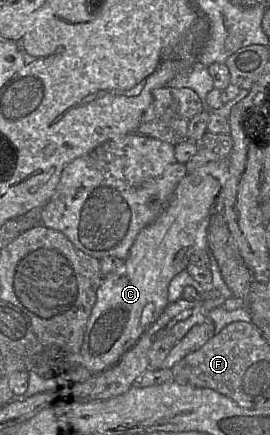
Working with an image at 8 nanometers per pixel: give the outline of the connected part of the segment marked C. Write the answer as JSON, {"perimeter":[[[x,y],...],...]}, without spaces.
{"perimeter":[[[229,157],[222,159],[217,162],[210,162],[193,173],[187,174],[176,186],[173,197],[170,200],[169,204],[165,208],[165,210],[160,214],[160,216],[153,221],[151,224],[144,227],[135,238],[128,256],[123,260],[122,265],[111,272],[108,275],[105,275],[99,285],[97,290],[96,302],[92,308],[87,327],[84,334],[83,343],[81,346],[81,351],[79,355],[79,364],[80,367],[86,369],[90,373],[98,373],[105,371],[107,368],[114,365],[121,356],[131,348],[139,338],[147,331],[147,329],[158,319],[163,310],[168,304],[168,286],[171,280],[174,278],[176,274],[184,270],[187,265],[190,263],[190,256],[196,251],[207,250],[208,249],[208,225],[211,218],[211,215],[214,211],[216,211],[216,205],[219,199],[219,196],[222,192],[222,189],[228,179],[229,173]]]}

